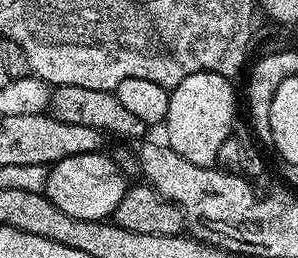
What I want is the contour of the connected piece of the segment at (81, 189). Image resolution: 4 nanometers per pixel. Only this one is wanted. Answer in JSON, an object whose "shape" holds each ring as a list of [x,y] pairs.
{"shape":[[[103,151],[74,154],[51,165],[43,189],[49,202],[58,206],[58,210],[62,210],[67,216],[79,220],[107,221],[118,206],[118,202],[122,202],[126,183],[124,184],[124,176],[120,173],[119,166],[110,157],[104,155]]]}

